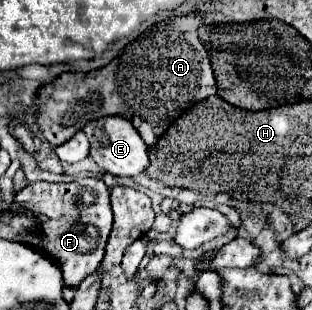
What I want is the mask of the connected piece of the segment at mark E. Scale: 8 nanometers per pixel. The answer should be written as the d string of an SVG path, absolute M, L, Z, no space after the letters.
M107 116L85 124L81 130L91 142L91 158L101 168L101 172L115 176L137 176L149 166L147 144L141 140L141 136L137 136L137 130L133 128L133 124L129 124L129 120L121 116Z

